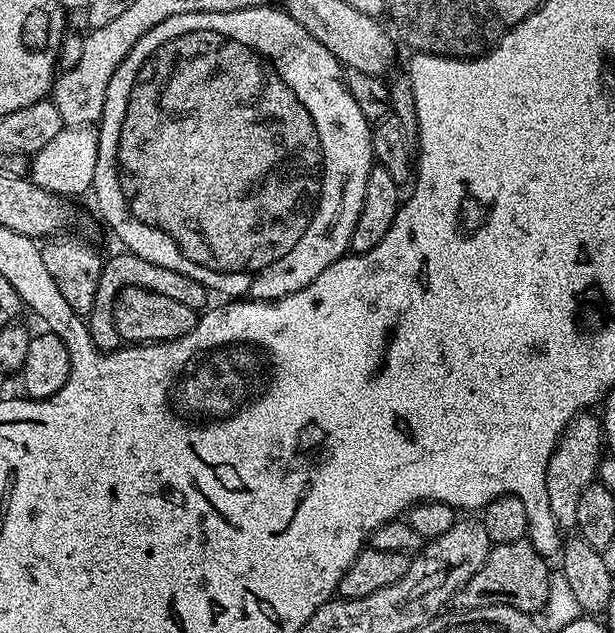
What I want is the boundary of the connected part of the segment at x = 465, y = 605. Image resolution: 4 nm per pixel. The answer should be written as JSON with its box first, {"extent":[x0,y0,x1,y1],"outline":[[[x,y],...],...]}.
{"extent":[450,538,552,613],"outline":[[[526,538],[494,545],[489,558],[485,558],[485,566],[481,566],[481,570],[477,570],[477,574],[473,574],[473,578],[455,592],[450,605],[454,611],[484,609],[485,606],[500,604],[522,612],[542,613],[545,598],[549,598],[549,578],[552,574],[552,569],[547,566],[548,561]]]}

